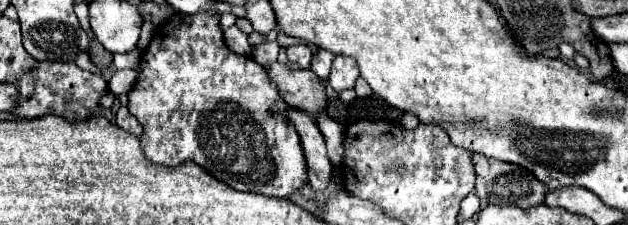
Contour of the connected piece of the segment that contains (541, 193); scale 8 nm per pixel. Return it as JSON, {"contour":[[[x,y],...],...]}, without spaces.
{"contour":[[[471,153],[471,161],[477,175],[475,193],[483,203],[505,203],[505,205],[519,205],[519,207],[531,207],[531,205],[543,203],[547,187],[531,171],[513,163],[487,159],[485,155],[479,155],[479,153]]]}

